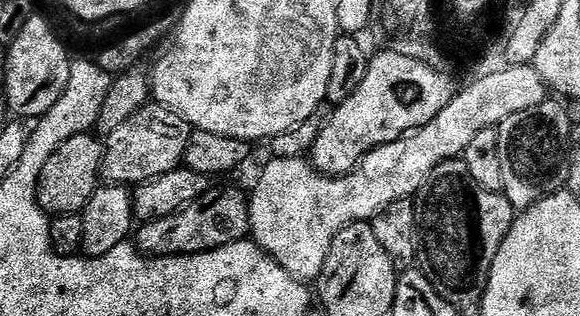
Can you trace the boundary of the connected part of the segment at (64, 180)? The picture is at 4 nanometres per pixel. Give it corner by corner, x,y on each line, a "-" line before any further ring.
82,132
73,138
69,138
67,144
63,144
57,150
57,154
53,154
53,158
49,158
45,170
41,170
41,178
37,182
37,202
39,209
47,213
48,217
57,216
73,216
82,213
83,208
89,202
89,198
93,198
93,194
101,186
101,173
103,171
103,149
104,141
98,135
91,132

